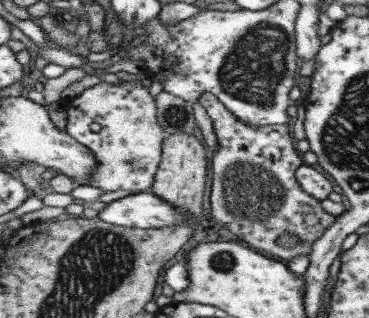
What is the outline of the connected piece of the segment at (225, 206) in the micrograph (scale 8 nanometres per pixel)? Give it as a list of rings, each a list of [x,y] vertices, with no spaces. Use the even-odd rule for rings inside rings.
[[[204,93],[197,102],[205,109],[212,120],[212,127],[218,144],[211,158],[211,186],[209,186],[209,206],[211,218],[217,224],[221,224],[231,234],[235,234],[237,241],[249,248],[266,254],[271,254],[275,260],[286,262],[294,256],[309,254],[311,243],[317,240],[323,231],[327,230],[335,221],[335,216],[330,216],[324,212],[319,205],[320,200],[309,196],[301,190],[299,183],[294,177],[296,168],[302,165],[297,150],[293,149],[286,124],[275,126],[249,126],[243,124],[209,93]],[[283,233],[289,233],[300,240],[295,246],[283,248],[279,246],[275,239]]]

